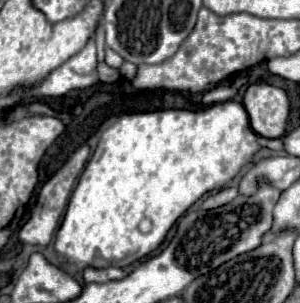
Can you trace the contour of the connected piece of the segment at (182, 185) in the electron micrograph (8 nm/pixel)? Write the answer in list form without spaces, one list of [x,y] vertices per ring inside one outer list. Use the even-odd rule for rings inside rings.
[[[227,100],[203,110],[153,110],[113,115],[101,135],[89,164],[71,194],[63,224],[55,236],[57,254],[65,256],[79,270],[87,266],[125,268],[153,252],[177,218],[205,192],[223,188],[261,150],[259,134],[249,124],[241,102]]]

